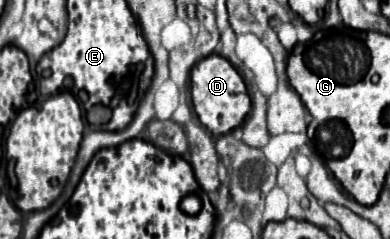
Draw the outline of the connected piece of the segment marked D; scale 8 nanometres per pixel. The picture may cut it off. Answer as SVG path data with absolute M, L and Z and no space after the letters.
M210 54L204 60L200 60L192 68L190 82L192 82L190 92L192 92L192 104L196 110L196 116L214 136L228 134L230 130L238 128L244 122L244 118L248 116L252 102L250 102L246 84L242 80L242 76L236 72L236 68L232 68L232 64L228 64L228 60L224 60L224 56Z

